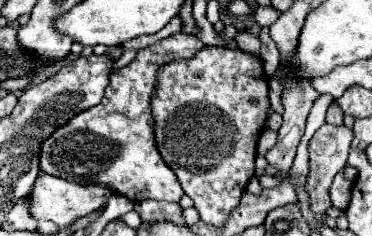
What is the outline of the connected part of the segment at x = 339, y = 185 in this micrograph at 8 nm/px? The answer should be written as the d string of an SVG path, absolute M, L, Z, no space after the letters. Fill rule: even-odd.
M344 169L338 171L332 187L330 187L330 199L332 199L332 205L338 207L338 209L346 209L348 207L348 197L350 197L350 189L352 189L352 183L344 179Z

